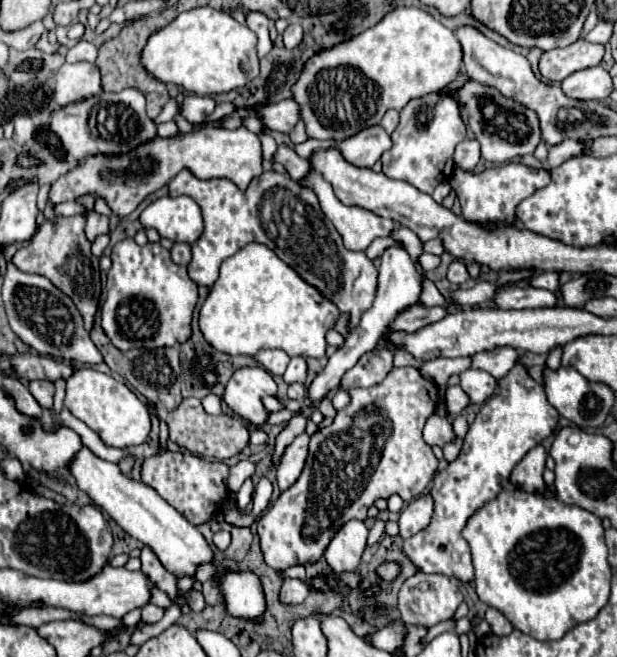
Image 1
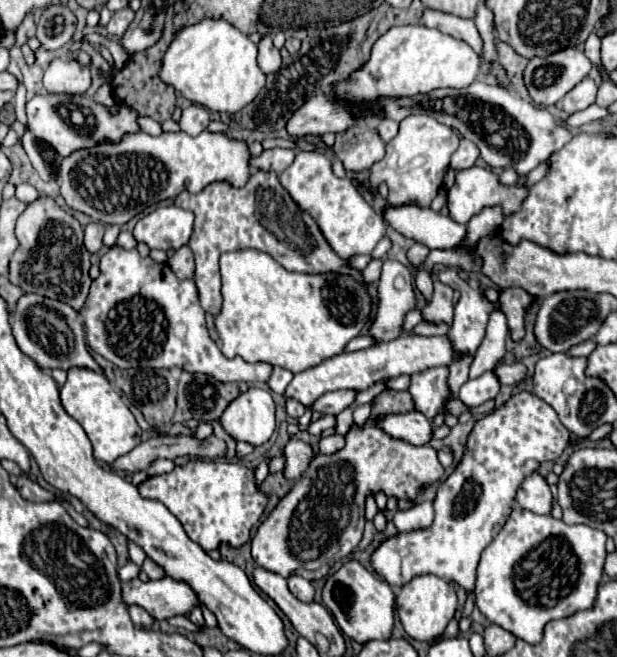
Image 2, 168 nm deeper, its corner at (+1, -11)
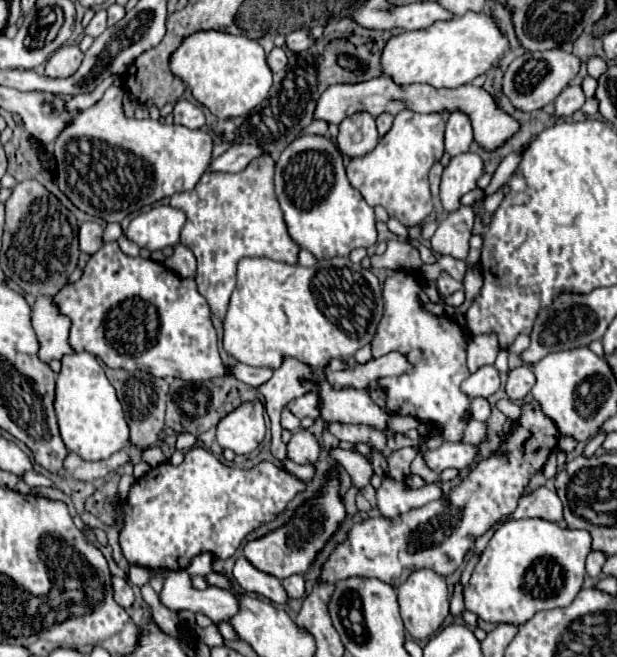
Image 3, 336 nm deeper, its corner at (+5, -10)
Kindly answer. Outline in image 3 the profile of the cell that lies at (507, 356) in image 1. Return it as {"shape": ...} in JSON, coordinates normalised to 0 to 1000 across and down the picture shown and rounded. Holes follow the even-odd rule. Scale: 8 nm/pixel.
{"shape":[[[843,556],[843,559],[836,559],[823,568],[820,598],[830,610],[840,610],[840,607],[849,607],[859,598],[862,586],[865,586],[862,562],[856,556]]]}

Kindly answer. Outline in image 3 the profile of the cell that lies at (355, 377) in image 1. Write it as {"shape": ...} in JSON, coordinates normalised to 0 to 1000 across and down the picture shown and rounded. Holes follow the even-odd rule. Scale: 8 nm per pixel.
{"shape":[[[496,598],[496,601],[470,610],[470,613],[467,613],[467,623],[470,623],[480,635],[486,635],[486,638],[493,638],[493,635],[512,638],[512,635],[519,635],[522,607],[519,607],[519,601],[512,601],[512,598]]]}

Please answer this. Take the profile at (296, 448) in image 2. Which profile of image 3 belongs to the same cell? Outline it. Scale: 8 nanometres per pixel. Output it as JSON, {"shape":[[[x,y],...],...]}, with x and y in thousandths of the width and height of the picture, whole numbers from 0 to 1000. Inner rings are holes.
{"shape":[[[486,653],[473,662],[467,674],[467,699],[473,699],[483,708],[496,708],[496,705],[512,705],[515,693],[519,693],[519,677],[506,659]]]}

